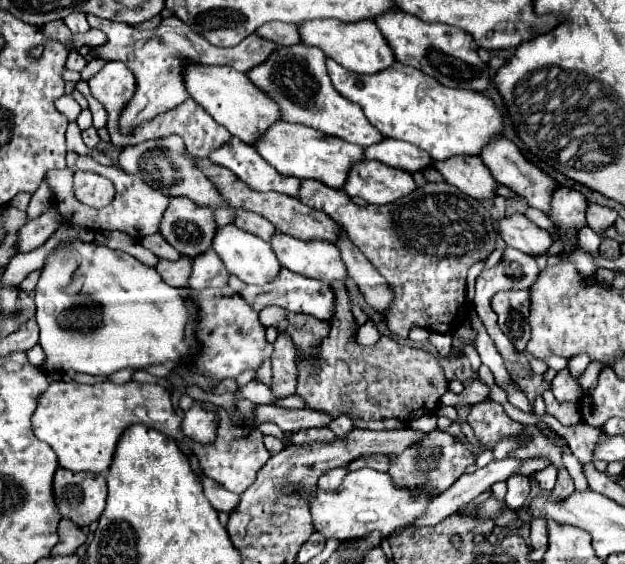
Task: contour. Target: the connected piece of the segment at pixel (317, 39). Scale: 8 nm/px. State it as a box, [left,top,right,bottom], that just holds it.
[298,19,394,75]

